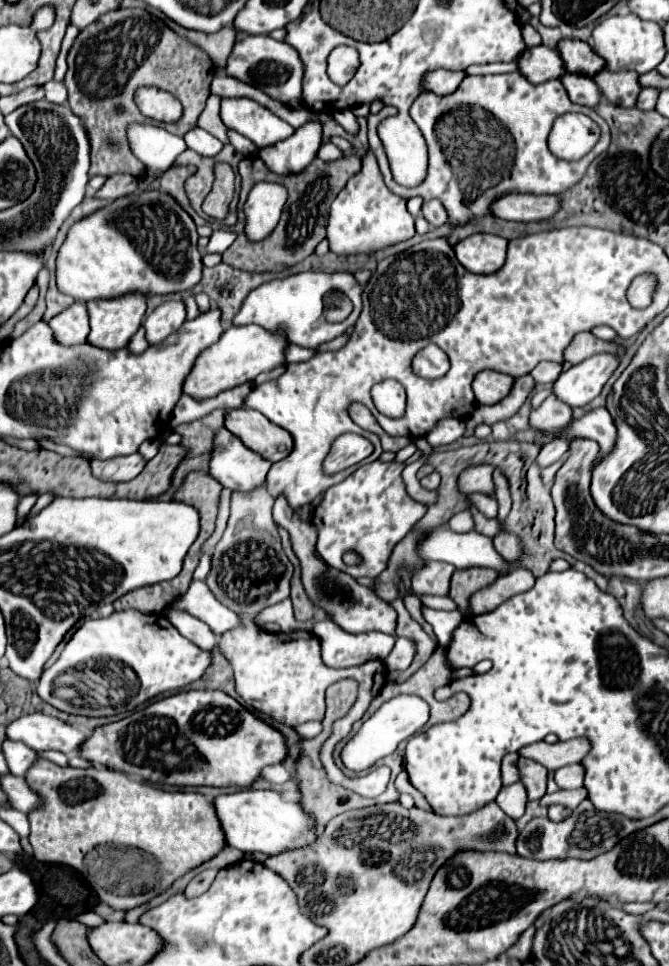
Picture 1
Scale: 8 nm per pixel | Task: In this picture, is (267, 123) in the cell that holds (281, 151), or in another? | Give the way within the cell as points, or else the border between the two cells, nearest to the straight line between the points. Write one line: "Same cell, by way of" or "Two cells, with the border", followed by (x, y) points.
Two cells, with the border (259, 149), (267, 148), (268, 146), (275, 144), (276, 142), (281, 142), (282, 140), (289, 138), (290, 136), (292, 136), (294, 130)

